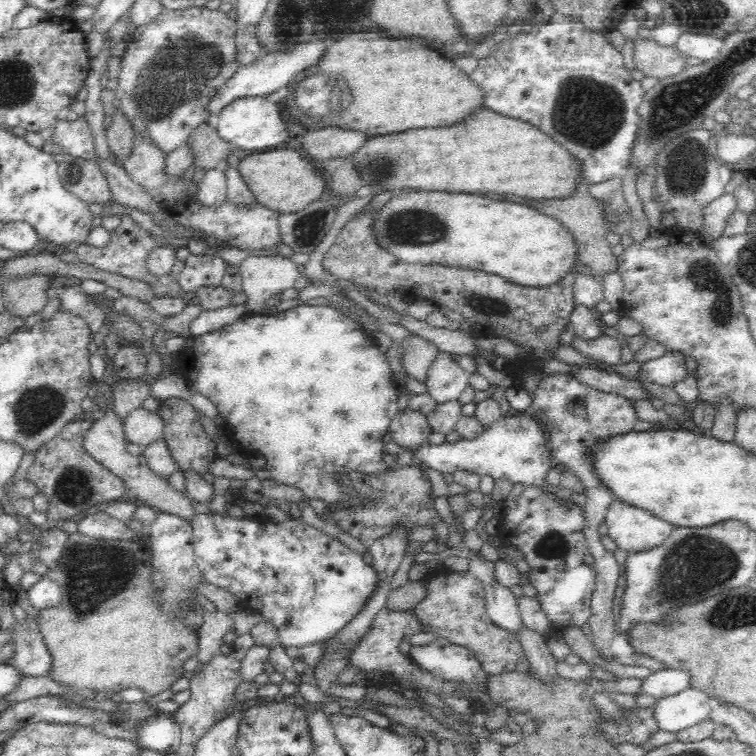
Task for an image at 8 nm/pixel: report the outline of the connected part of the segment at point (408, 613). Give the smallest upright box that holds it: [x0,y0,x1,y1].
[351,605,453,694]

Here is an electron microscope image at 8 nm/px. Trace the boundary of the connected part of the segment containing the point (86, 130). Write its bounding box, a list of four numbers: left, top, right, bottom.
[52,116,94,159]

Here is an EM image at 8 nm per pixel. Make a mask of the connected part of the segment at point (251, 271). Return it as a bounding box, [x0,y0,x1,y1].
[236,254,303,314]

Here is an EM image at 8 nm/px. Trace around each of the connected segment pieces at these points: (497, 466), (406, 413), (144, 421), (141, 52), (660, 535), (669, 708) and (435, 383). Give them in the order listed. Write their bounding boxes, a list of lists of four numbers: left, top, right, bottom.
[[414,412,551,485],[389,406,433,449],[123,407,165,446],[113,5,241,152],[603,498,673,552],[654,686,712,734],[424,349,468,403]]

